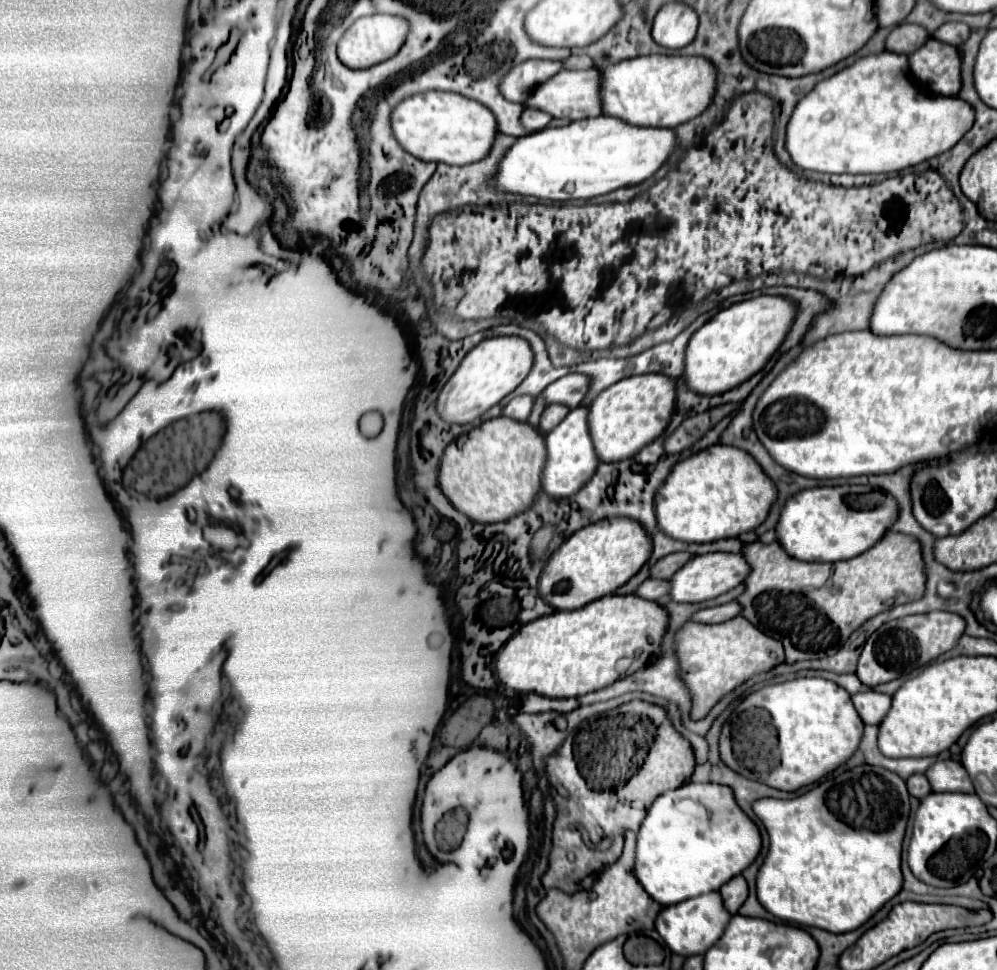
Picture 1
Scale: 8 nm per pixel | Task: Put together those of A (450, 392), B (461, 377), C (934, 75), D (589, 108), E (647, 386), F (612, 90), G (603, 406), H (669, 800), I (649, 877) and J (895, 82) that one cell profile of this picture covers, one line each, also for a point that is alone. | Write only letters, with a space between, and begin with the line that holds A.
A B
C
D
E G
F
H I
J

